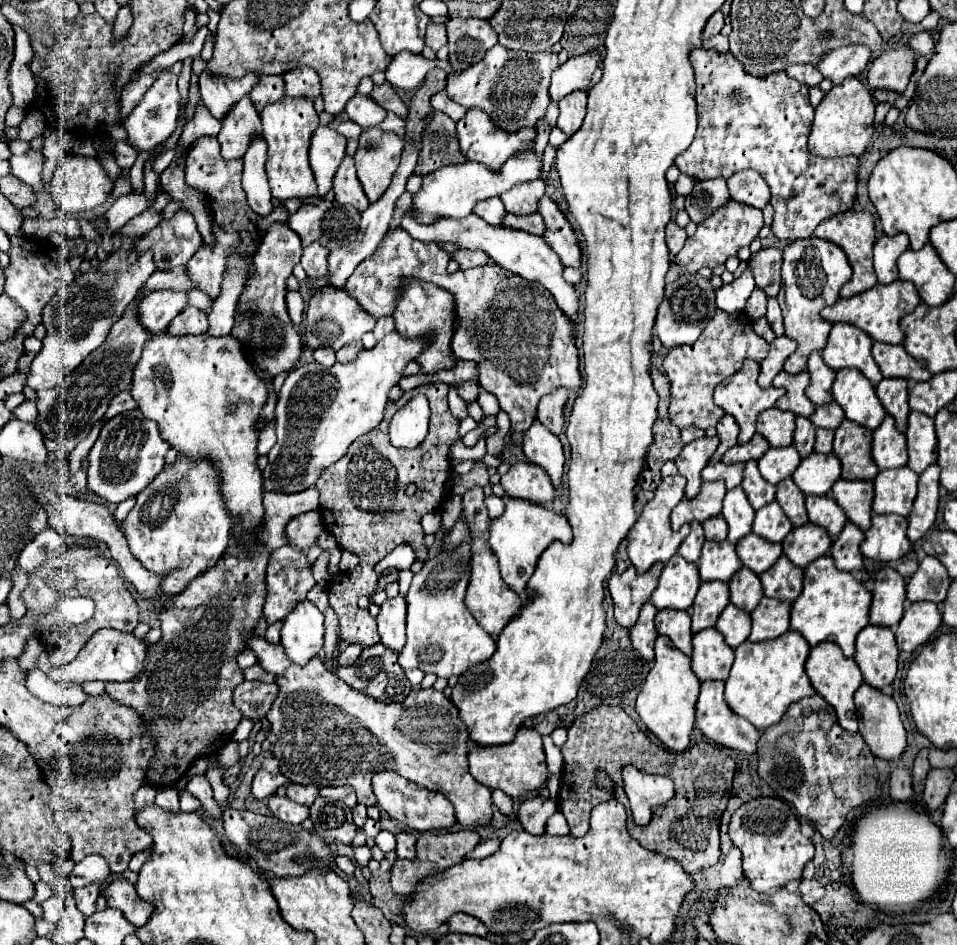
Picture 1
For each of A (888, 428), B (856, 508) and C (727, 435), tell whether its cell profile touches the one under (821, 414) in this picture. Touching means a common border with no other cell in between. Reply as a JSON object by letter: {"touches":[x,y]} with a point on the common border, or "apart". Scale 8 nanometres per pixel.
{"A":"apart","B":"apart","C":"apart"}

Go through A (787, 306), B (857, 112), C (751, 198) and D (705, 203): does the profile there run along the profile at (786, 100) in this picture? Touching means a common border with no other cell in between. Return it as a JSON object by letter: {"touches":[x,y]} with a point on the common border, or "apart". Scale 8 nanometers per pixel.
{"A":{"touches":[800,238]},"B":{"touches":[817,154]},"C":{"touches":[760,176]},"D":{"touches":[712,178]}}

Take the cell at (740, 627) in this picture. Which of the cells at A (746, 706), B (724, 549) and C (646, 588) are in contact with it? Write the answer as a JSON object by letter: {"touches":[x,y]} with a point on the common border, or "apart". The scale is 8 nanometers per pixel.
{"A":{"touches":[740,644]},"B":"apart","C":"apart"}

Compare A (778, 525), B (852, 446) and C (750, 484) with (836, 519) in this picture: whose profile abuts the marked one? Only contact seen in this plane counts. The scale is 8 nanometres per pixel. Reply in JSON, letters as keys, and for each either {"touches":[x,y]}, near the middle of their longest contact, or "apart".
{"A":"apart","B":"apart","C":"apart"}

